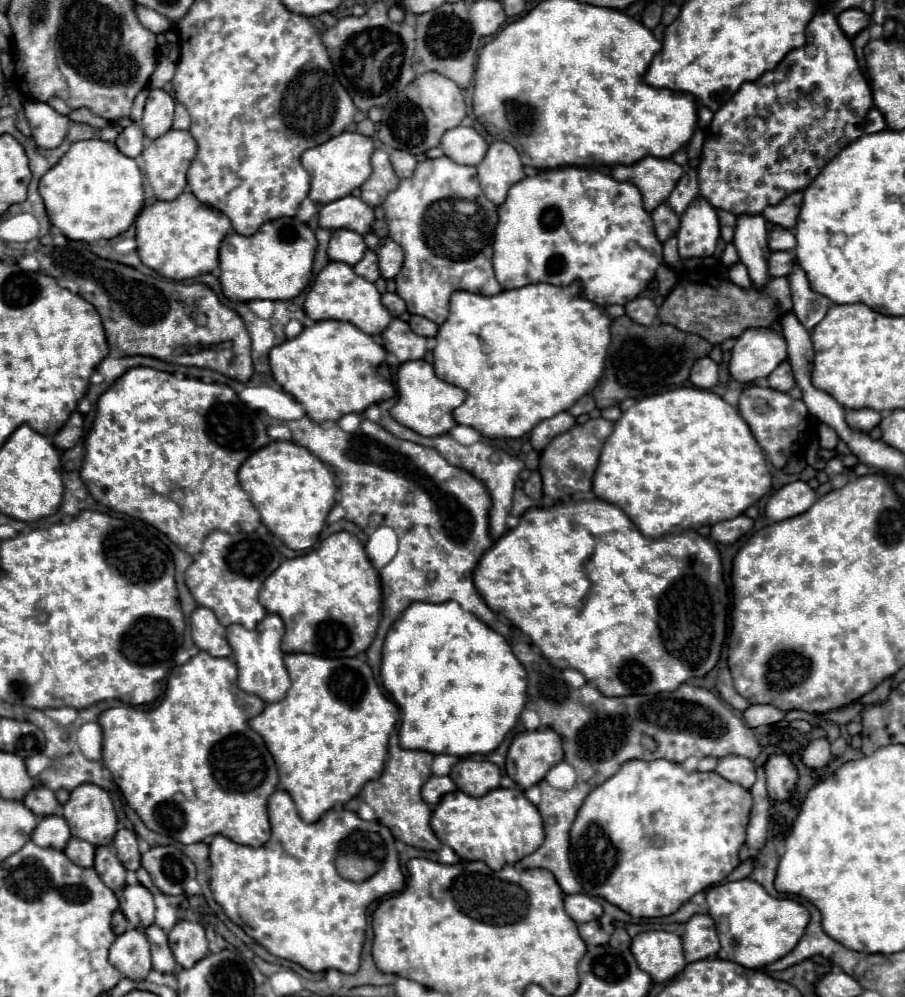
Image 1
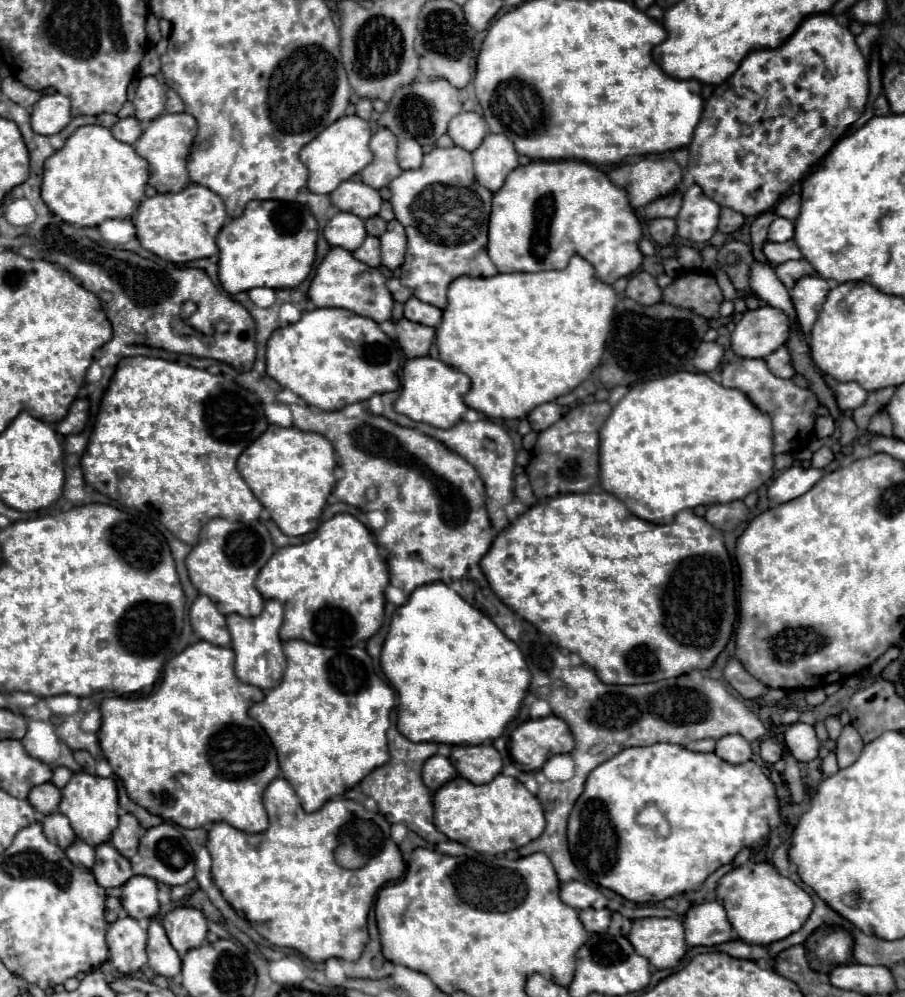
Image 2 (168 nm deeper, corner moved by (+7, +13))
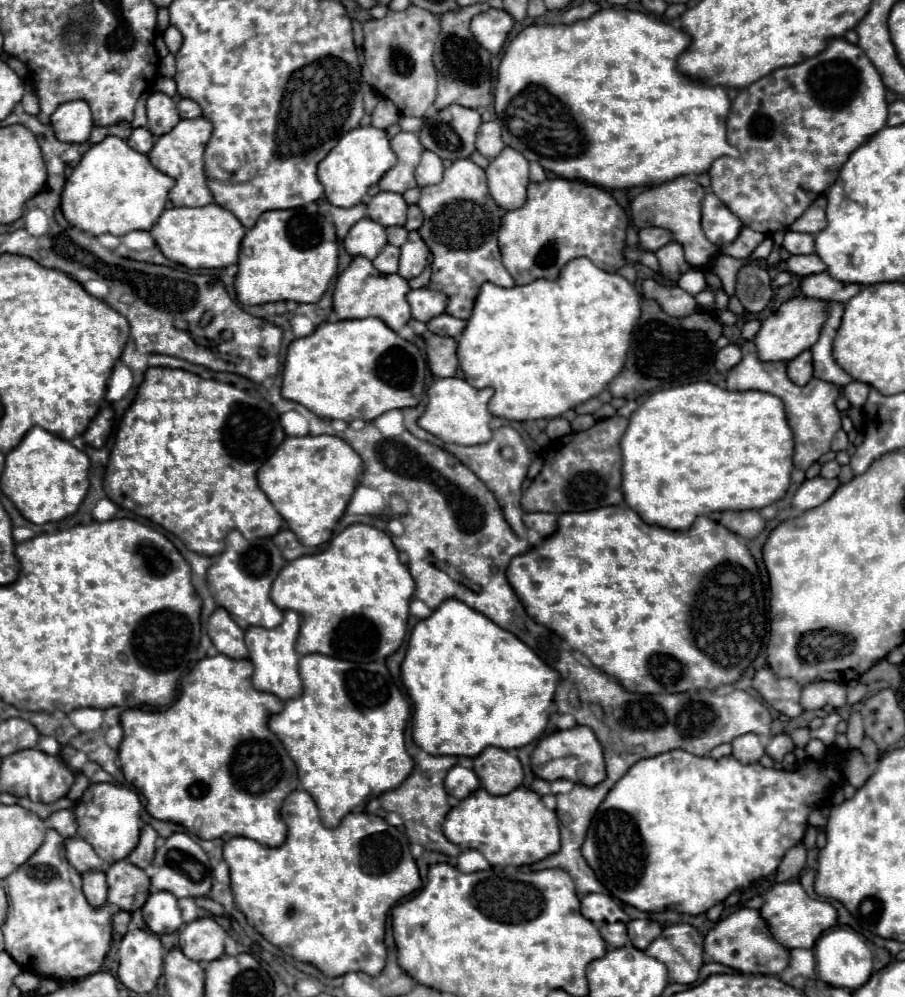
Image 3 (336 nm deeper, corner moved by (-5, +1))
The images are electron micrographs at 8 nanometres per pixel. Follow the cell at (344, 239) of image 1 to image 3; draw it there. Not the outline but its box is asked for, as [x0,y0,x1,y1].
[344,218,386,260]

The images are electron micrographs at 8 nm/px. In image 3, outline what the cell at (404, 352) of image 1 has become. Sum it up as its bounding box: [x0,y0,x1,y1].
[426,334,458,378]

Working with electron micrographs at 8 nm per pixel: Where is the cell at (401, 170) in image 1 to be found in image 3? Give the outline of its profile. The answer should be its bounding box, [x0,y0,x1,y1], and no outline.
[414,150,444,188]

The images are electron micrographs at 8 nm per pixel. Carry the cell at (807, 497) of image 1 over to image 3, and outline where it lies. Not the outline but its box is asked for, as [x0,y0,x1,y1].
[792,476,840,512]

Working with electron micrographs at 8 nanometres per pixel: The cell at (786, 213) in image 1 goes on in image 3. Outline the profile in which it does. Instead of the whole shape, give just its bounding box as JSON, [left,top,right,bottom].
[790,198,826,234]

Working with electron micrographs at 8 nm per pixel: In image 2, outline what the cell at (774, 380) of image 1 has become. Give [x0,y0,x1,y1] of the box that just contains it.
[768,346,796,378]

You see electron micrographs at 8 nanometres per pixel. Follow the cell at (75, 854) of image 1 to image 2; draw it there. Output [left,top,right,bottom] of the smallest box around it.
[66,838,94,870]

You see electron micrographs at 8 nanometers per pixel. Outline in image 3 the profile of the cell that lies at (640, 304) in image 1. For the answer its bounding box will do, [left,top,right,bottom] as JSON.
[642,280,696,316]

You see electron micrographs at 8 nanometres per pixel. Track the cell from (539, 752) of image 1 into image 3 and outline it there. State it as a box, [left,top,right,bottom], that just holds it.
[530,726,606,786]

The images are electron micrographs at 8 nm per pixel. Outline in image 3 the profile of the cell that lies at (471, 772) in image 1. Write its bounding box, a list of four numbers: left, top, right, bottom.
[474,748,524,794]

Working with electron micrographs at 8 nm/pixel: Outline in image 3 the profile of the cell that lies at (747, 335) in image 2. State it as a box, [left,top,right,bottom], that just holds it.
[754,294,826,362]

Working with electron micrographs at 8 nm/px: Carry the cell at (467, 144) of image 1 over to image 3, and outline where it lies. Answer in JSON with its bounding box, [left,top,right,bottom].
[476,122,504,160]

